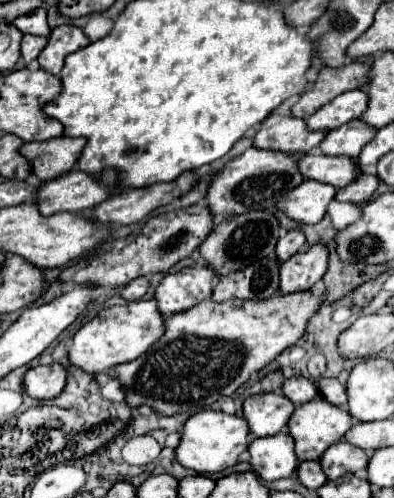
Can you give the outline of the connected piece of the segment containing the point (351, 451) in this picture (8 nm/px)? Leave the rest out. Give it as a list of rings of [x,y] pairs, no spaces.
[[[341,440],[341,442],[335,442],[323,456],[321,456],[321,468],[327,476],[327,480],[337,480],[345,474],[355,474],[355,472],[361,472],[367,468],[367,452],[357,448],[357,446],[351,446],[349,442]]]

